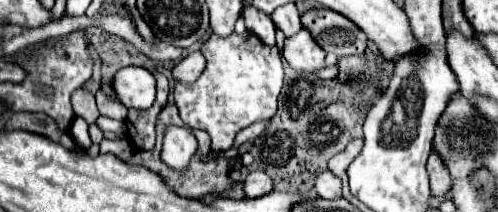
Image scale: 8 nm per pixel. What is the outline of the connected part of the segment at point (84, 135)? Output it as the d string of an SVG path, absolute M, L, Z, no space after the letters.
M79 116L79 118L75 118L75 120L71 122L71 128L69 128L71 138L75 140L77 148L81 148L81 150L87 150L87 148L91 146L91 138L89 138L87 128L89 128L89 124L87 124L81 116Z

